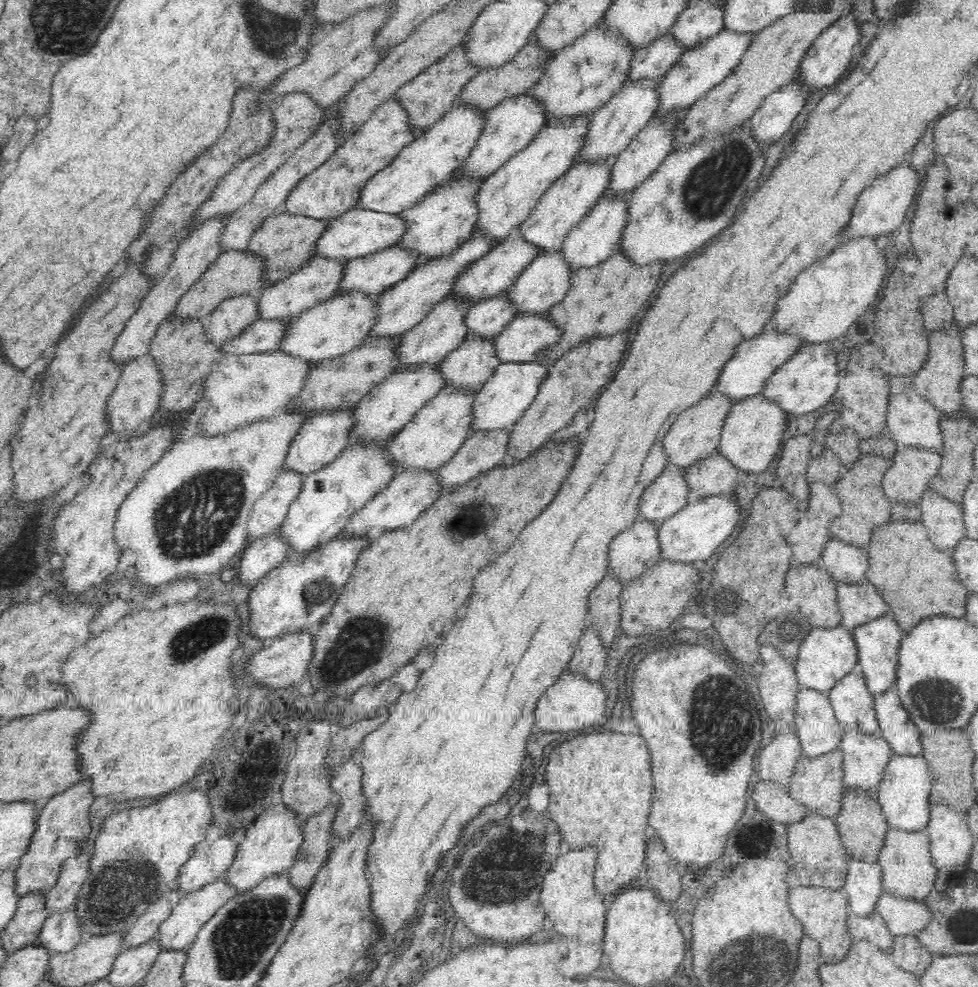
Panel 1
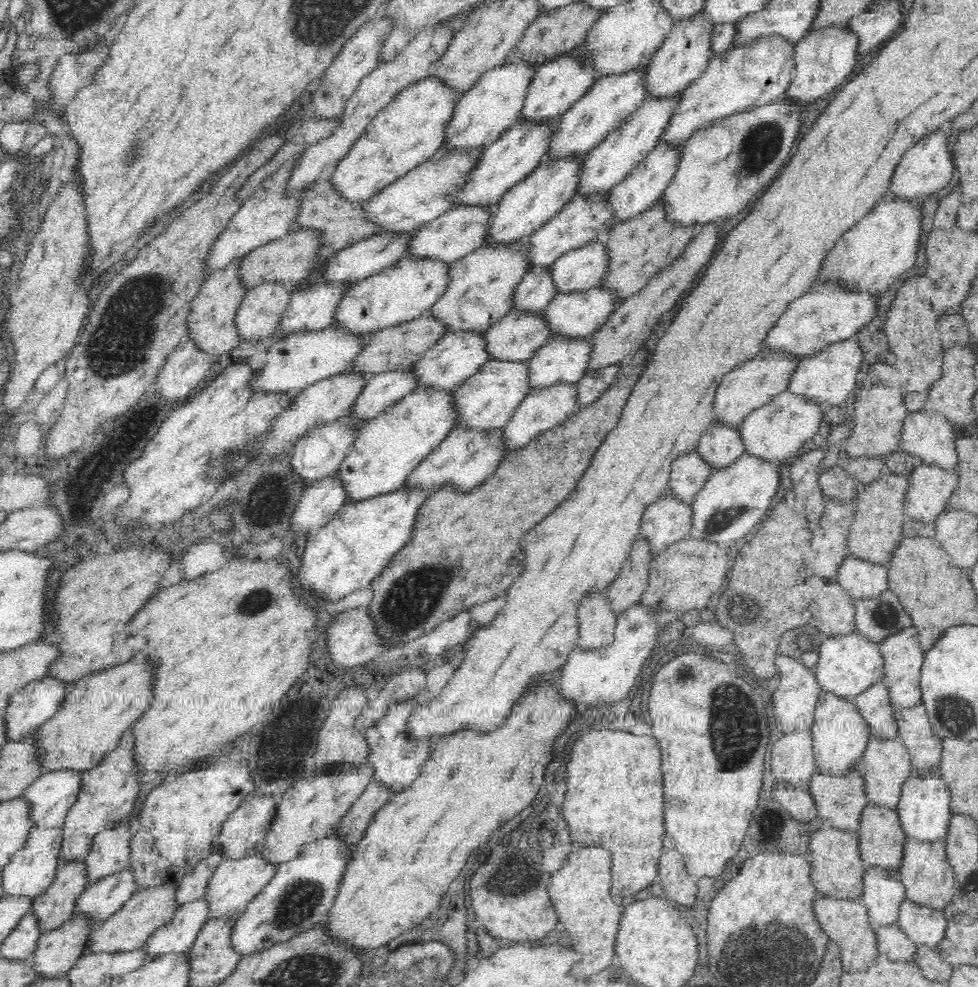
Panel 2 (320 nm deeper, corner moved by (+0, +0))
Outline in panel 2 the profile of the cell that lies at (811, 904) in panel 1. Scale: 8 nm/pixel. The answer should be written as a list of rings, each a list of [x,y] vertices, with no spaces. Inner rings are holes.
[[[818,895],[813,900],[813,913],[821,929],[827,934],[840,951],[840,962],[844,969],[863,970],[871,966],[876,960],[877,940],[875,928],[870,924],[867,907],[861,899],[835,899]]]

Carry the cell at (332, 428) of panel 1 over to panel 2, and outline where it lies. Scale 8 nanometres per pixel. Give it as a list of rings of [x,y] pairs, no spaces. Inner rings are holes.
[[[410,370],[369,376],[346,415],[349,420],[360,423],[372,420],[414,388],[415,378]]]

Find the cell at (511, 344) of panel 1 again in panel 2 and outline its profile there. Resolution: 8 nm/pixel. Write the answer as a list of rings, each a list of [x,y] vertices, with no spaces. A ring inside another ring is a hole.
[[[599,287],[576,293],[556,293],[554,298],[548,302],[548,306],[540,312],[540,317],[543,318],[550,339],[563,337],[576,341],[582,340],[582,338],[587,339],[589,335],[596,332],[618,305],[611,292],[601,290]]]

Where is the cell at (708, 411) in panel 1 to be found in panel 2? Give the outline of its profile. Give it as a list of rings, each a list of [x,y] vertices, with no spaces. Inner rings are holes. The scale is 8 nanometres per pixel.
[[[768,353],[758,354],[750,362],[740,364],[736,370],[728,372],[718,390],[714,392],[712,400],[715,424],[737,429],[739,424],[756,407],[762,406],[775,397],[779,392],[786,390],[790,373],[797,365],[796,358],[789,358],[785,354]]]

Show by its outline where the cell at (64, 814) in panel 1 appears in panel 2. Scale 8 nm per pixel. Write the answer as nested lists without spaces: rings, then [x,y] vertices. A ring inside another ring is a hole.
[[[131,729],[123,732],[117,747],[105,754],[103,762],[87,771],[81,771],[80,790],[76,800],[65,814],[61,827],[61,845],[57,860],[59,864],[83,861],[90,852],[92,837],[106,829],[112,829],[126,820],[134,807],[140,786],[140,772],[133,765]]]

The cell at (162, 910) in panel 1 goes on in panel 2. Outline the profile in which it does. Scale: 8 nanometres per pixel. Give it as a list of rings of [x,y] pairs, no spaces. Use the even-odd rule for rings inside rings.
[[[205,862],[198,863],[193,870],[176,882],[175,904],[182,905],[200,901],[212,872]]]

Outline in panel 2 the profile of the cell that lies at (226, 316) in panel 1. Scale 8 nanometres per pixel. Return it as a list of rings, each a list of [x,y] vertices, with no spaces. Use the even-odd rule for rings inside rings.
[[[262,283],[246,290],[233,321],[241,339],[255,342],[274,336],[277,322],[290,302],[292,286]]]

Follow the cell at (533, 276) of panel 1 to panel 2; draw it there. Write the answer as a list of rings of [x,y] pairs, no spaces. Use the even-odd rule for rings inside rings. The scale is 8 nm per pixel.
[[[604,240],[590,242],[559,256],[549,267],[556,293],[576,293],[597,288],[607,271]]]

